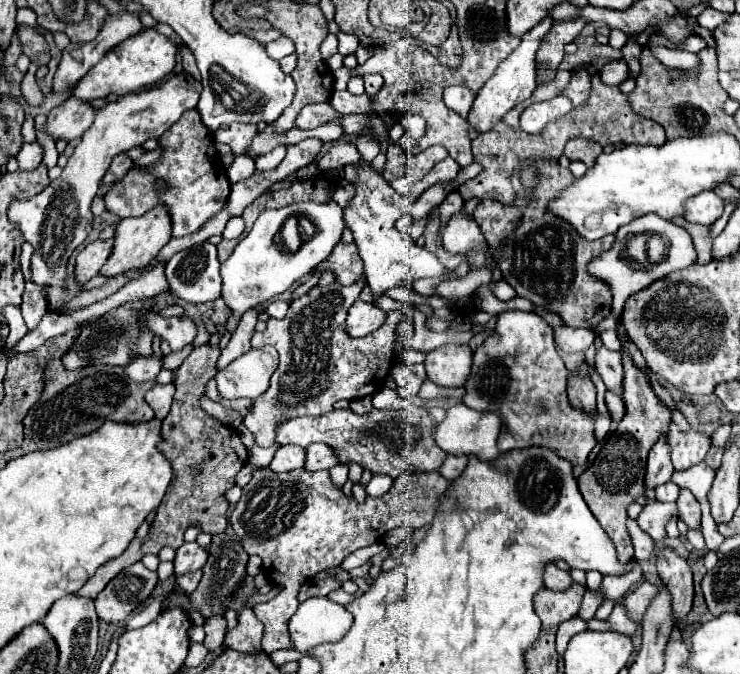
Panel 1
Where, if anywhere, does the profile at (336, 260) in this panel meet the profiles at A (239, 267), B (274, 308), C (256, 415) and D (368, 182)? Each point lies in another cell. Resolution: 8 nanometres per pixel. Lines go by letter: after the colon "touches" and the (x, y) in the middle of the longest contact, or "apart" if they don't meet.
A: touches (325, 257)
B: apart
C: touches (347, 285)
D: touches (359, 256)

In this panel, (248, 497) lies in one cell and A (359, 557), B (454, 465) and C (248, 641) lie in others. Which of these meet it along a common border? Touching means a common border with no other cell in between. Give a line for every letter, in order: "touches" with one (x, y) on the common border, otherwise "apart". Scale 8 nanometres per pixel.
A: touches (360, 548)
B: touches (443, 476)
C: touches (263, 626)

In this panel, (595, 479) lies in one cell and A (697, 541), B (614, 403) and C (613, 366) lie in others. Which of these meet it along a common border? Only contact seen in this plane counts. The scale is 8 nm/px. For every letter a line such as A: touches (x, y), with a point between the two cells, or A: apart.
A: apart
B: touches (625, 409)
C: touches (623, 373)

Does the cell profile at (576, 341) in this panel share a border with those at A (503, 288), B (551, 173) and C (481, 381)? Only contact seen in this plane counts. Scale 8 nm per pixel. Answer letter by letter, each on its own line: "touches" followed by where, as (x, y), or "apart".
A: apart
B: touches (577, 327)
C: touches (555, 343)

